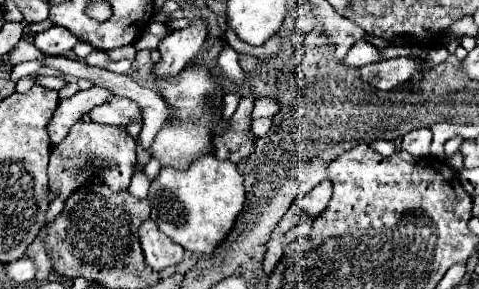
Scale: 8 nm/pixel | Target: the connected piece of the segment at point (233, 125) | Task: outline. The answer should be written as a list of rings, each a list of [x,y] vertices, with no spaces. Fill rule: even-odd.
[[[244,96],[234,112],[234,116],[228,120],[228,134],[220,134],[214,138],[214,156],[218,160],[228,160],[234,164],[244,162],[254,146],[254,134],[250,130],[250,114],[254,106],[254,96]]]

